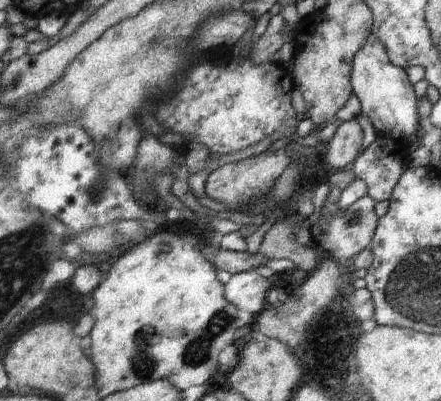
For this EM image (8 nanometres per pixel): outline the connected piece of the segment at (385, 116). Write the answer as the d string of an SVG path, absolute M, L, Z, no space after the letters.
M370 33L353 55L349 73L351 93L361 105L361 114L370 120L378 134L398 140L402 147L416 131L420 118L416 113L416 96L402 68L388 61L383 45Z

